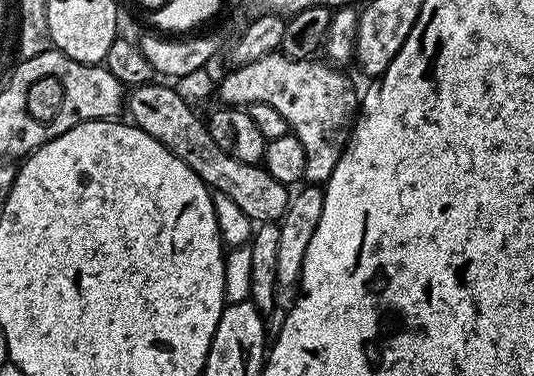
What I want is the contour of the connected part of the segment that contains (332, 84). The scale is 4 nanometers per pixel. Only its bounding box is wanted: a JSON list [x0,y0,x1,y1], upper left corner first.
[217,51,361,186]

